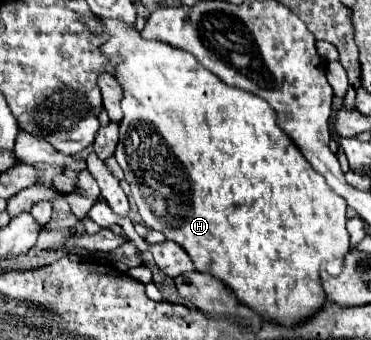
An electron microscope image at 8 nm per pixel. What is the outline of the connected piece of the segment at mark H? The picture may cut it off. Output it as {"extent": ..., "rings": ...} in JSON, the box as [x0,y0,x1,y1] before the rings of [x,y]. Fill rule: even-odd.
{"extent":[83,16,349,324],"rings":[[[95,16],[85,18],[83,22],[93,32],[103,32],[109,36],[109,42],[101,48],[103,54],[119,54],[123,58],[123,62],[115,66],[115,78],[125,90],[125,98],[121,100],[125,116],[119,124],[119,144],[115,158],[125,172],[125,180],[131,186],[131,196],[137,202],[143,224],[151,230],[163,232],[165,240],[181,244],[181,248],[185,248],[185,252],[193,260],[197,272],[207,272],[213,278],[221,280],[227,288],[235,292],[241,304],[255,310],[263,320],[273,320],[275,324],[299,324],[301,320],[305,320],[305,316],[313,316],[313,312],[319,312],[327,300],[321,284],[321,270],[329,272],[329,276],[337,276],[343,268],[343,256],[349,252],[349,234],[345,228],[347,204],[341,196],[333,192],[333,188],[325,184],[325,178],[313,170],[313,166],[301,156],[299,148],[293,142],[289,142],[289,136],[277,126],[275,114],[269,108],[269,104],[265,100],[259,100],[259,96],[253,96],[251,92],[227,86],[207,68],[201,68],[193,54],[157,40],[143,40],[135,28],[127,28],[121,20],[103,20]]]}

